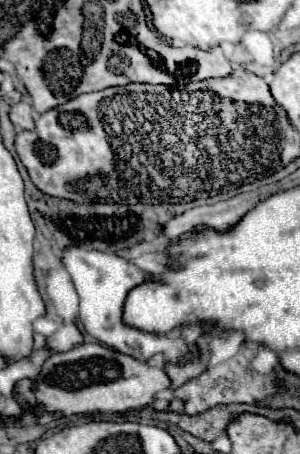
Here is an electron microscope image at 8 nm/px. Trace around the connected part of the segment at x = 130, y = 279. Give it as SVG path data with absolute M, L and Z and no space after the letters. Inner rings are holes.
M70 246L64 250L64 266L72 276L76 292L80 296L80 320L92 338L138 360L150 360L156 354L164 356L164 364L188 364L192 360L198 360L198 344L188 344L182 336L172 338L170 334L142 332L122 322L122 310L128 292L144 282L154 280L152 274L146 274L144 270L116 254L86 250L80 246Z

